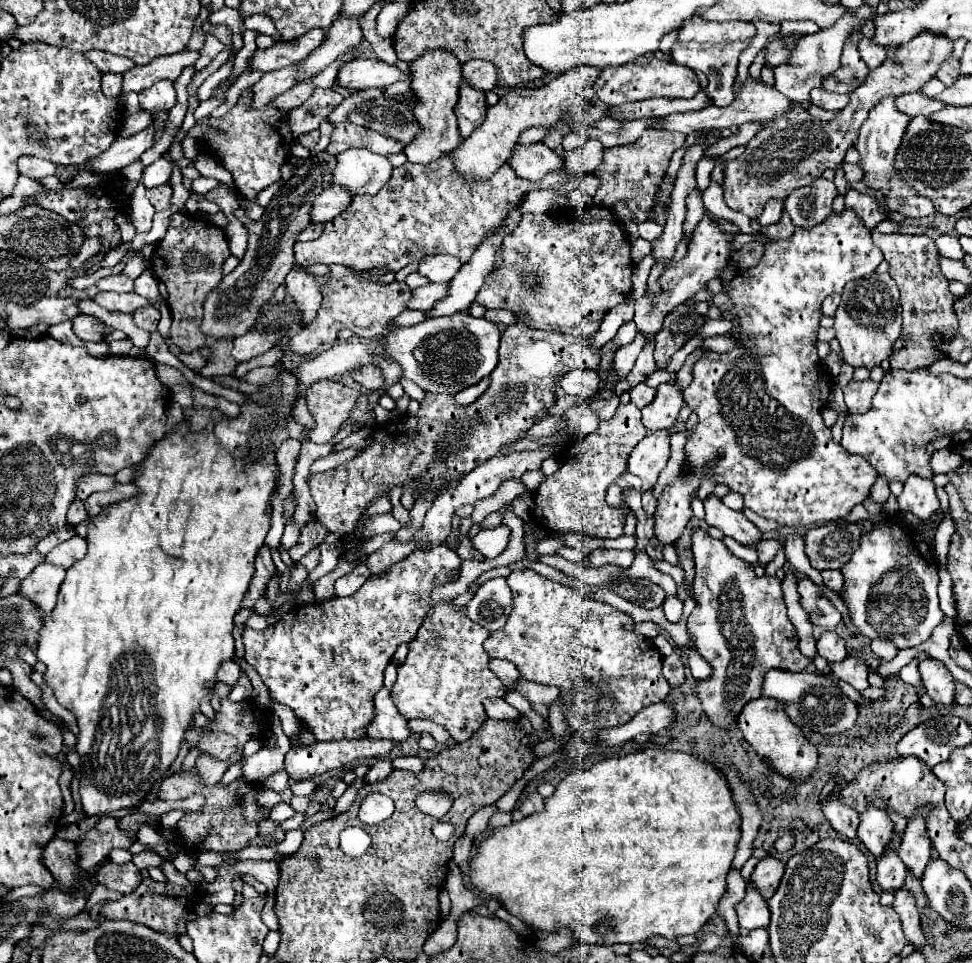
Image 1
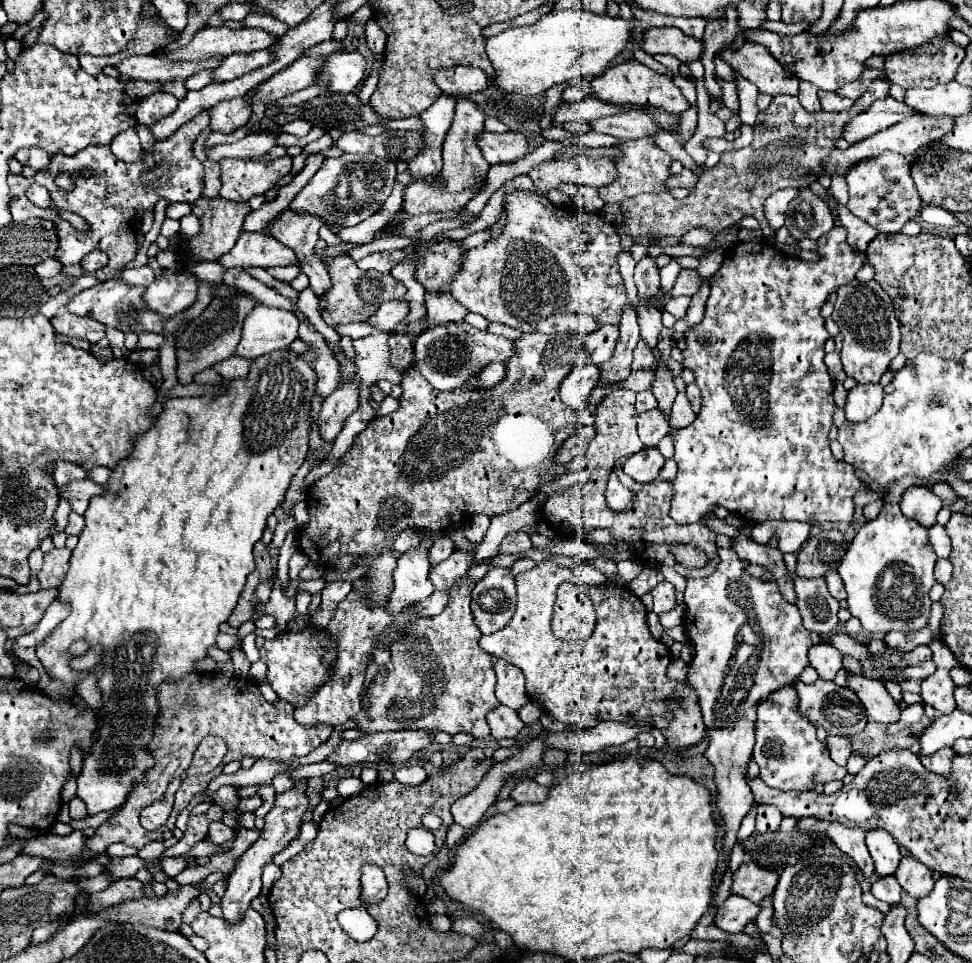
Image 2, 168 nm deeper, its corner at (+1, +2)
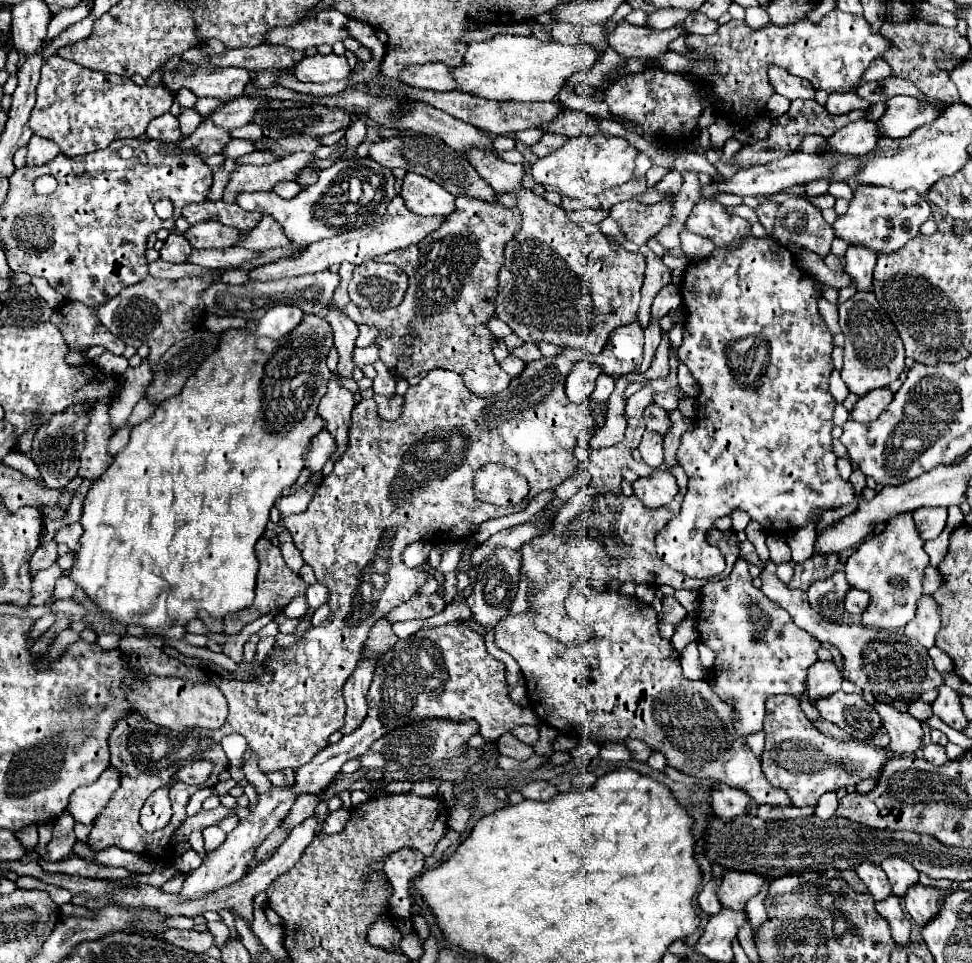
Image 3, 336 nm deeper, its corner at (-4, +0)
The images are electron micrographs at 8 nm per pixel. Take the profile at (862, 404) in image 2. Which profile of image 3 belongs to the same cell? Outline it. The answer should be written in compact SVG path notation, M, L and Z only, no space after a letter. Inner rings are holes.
M890 388L872 390L870 394L866 394L864 398L860 398L856 402L852 418L856 422L872 422L872 420L876 420L886 410L886 406L892 402L892 396L894 394L892 394Z

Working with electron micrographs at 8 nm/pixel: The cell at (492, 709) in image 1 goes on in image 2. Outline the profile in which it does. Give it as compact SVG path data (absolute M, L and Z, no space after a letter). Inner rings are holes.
M499 704L497 710L489 712L489 728L491 728L491 734L501 740L501 738L515 738L521 730L523 730L523 722L517 714L517 710L509 708L509 706L503 706Z

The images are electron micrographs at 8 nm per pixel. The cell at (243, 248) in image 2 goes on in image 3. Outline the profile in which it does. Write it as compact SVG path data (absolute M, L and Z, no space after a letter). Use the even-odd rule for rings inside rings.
M222 248L222 250L192 250L192 254L188 256L190 264L202 266L202 268L228 268L228 266L240 266L244 262L250 262L258 256L260 252L254 250L244 250L244 248Z

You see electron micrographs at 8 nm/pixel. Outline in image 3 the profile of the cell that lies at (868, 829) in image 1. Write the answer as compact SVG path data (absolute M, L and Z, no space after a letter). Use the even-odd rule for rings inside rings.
M888 856L880 868L886 872L886 876L892 884L892 892L898 898L904 898L906 892L918 882L916 868L898 856Z

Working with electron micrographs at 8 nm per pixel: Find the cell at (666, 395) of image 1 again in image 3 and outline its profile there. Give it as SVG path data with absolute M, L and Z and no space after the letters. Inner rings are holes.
M646 430L644 432L644 438L642 438L642 442L638 444L638 450L640 450L640 454L642 454L642 460L648 464L648 466L654 466L654 468L658 468L660 464L662 464L662 436L660 434L656 434L656 432L650 432L650 430Z

